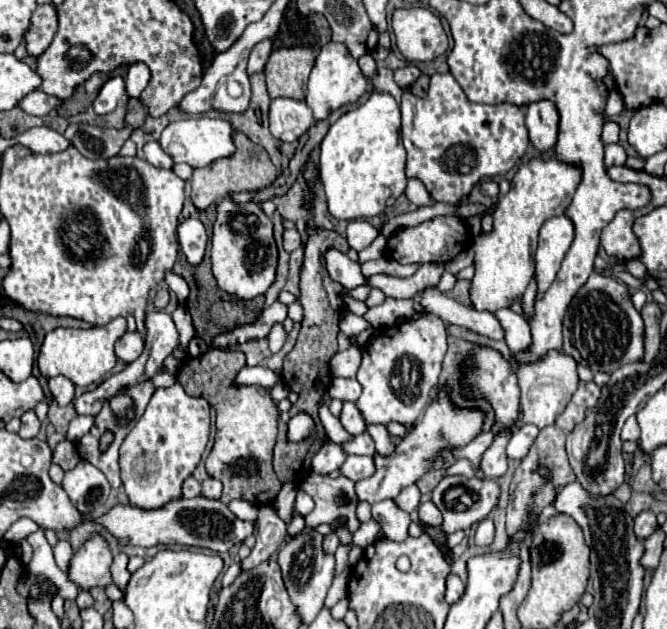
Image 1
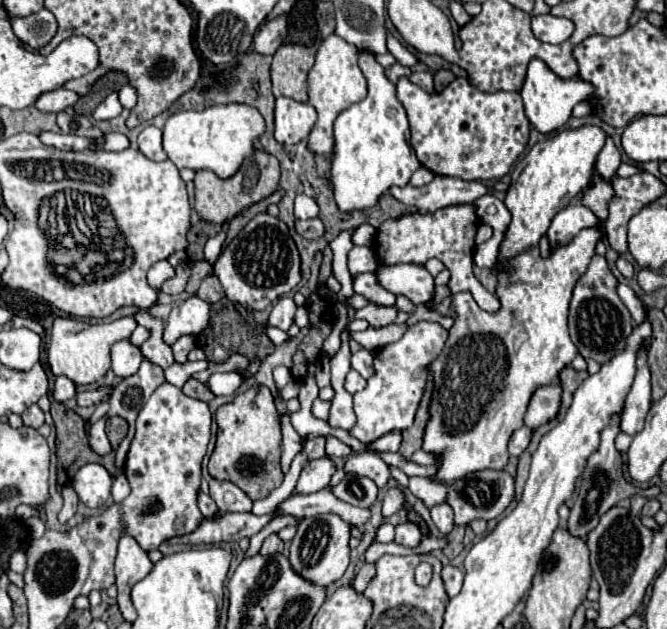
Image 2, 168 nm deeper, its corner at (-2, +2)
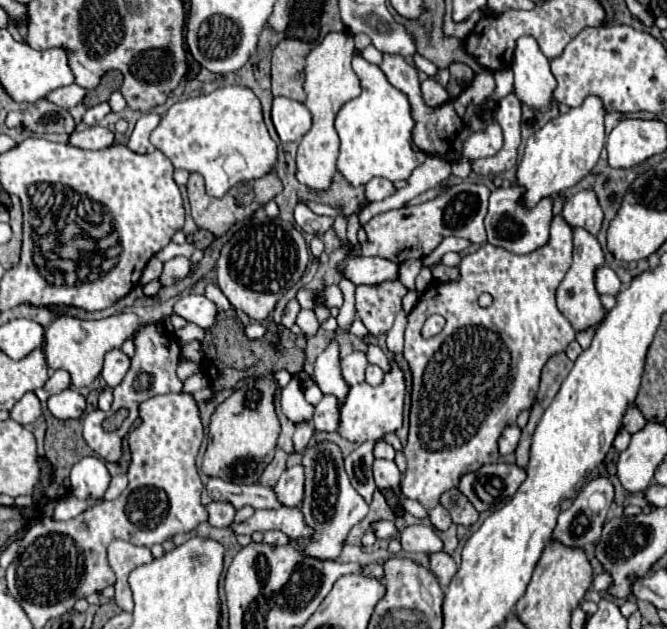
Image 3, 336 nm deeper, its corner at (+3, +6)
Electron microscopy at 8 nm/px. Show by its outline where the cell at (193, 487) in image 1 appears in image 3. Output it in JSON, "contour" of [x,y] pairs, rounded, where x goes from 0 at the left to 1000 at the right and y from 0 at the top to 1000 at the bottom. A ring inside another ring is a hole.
{"contour":[[[318,798],[309,804],[315,817],[315,833],[324,839],[342,839],[351,830],[354,808],[345,798]]]}

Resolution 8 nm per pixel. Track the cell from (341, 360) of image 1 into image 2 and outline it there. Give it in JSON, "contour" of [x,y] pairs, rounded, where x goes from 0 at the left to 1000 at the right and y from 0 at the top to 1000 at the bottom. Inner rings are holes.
{"contour":[[[538,556],[526,563],[526,585],[535,588],[544,601],[553,601],[559,595],[559,563],[550,556]]]}

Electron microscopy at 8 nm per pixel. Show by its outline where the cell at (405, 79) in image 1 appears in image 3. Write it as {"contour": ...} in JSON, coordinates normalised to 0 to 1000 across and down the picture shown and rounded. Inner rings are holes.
{"contour":[[[648,124],[633,130],[633,156],[636,156],[639,169],[645,169],[645,172],[657,172],[657,169],[663,169],[675,159],[669,140],[663,134],[657,134],[654,127],[648,127]]]}

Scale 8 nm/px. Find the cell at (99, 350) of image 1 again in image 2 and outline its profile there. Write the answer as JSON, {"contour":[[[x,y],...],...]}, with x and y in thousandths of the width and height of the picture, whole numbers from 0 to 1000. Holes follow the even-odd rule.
{"contour":[[[85,506],[76,525],[76,544],[70,550],[70,572],[82,598],[100,598],[112,610],[142,610],[166,585],[166,550],[187,541],[202,525],[205,512],[193,506],[178,506],[163,515],[121,515],[109,506]]]}

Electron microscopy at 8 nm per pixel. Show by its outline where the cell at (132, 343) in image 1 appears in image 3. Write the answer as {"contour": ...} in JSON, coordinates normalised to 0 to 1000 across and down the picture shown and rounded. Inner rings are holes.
{"contour":[[[174,553],[174,556],[162,560],[156,569],[156,585],[153,585],[153,601],[156,601],[159,614],[165,614],[165,617],[177,614],[183,607],[186,595],[192,591],[192,585],[195,585],[195,569],[183,556]]]}

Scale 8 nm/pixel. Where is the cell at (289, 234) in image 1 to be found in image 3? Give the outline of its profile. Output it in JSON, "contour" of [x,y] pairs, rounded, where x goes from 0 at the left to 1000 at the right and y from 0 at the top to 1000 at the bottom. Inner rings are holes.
{"contour":[[[447,324],[444,334],[441,334],[441,347],[444,347],[444,356],[462,369],[462,372],[486,372],[498,362],[501,356],[501,347],[495,343],[477,343],[471,340],[459,324]]]}

